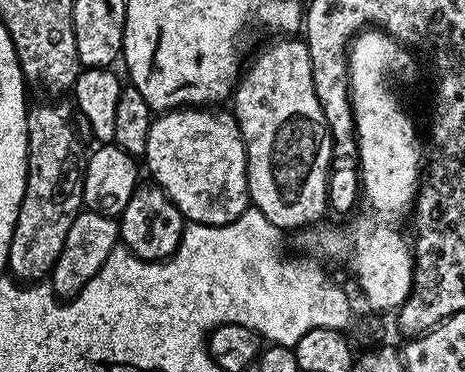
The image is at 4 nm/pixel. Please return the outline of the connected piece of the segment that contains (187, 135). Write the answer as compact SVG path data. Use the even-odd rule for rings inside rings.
M197 106L159 114L148 133L146 167L155 184L180 209L183 220L219 227L236 221L251 206L246 180L246 146L238 128L238 120L226 109L199 109Z

